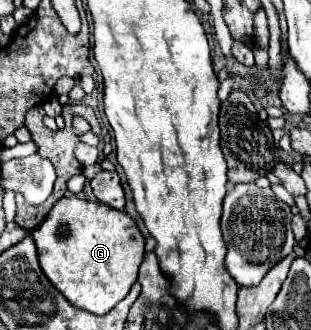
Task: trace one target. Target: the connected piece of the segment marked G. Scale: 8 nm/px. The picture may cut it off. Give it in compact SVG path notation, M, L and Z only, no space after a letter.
M61 198L41 226L31 230L37 246L39 266L49 282L77 308L107 314L121 302L137 282L143 250L143 236L137 224L125 214L101 202L83 198Z

